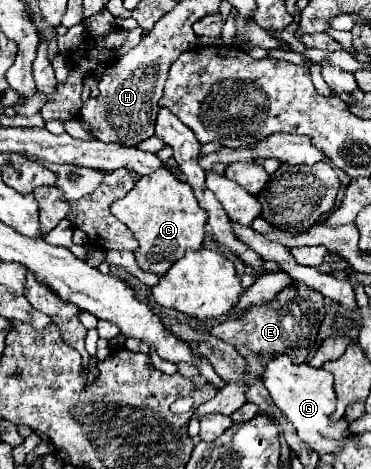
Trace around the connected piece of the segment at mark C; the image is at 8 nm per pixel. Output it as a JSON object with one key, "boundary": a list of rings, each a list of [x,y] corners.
{"boundary":[[[160,168],[160,172],[152,172],[152,176],[140,178],[124,198],[112,204],[110,210],[122,224],[132,230],[134,238],[138,240],[134,256],[140,270],[144,272],[164,276],[188,248],[202,248],[204,224],[208,220],[208,214],[198,206],[194,190],[186,182],[178,182],[176,178],[172,178],[172,172],[166,168]]]}

